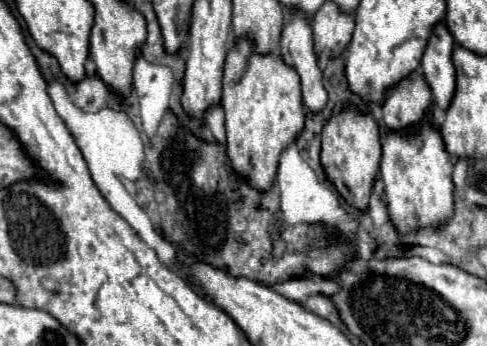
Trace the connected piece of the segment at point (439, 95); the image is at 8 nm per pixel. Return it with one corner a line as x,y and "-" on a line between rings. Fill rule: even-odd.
437,24
421,60
421,72
433,92
435,106
441,110
449,108
455,92
455,68
451,60
453,48
455,38
445,24

